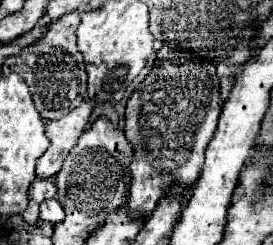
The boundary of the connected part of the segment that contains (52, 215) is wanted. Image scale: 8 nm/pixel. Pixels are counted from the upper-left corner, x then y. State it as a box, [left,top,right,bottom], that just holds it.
[40,198,64,224]

